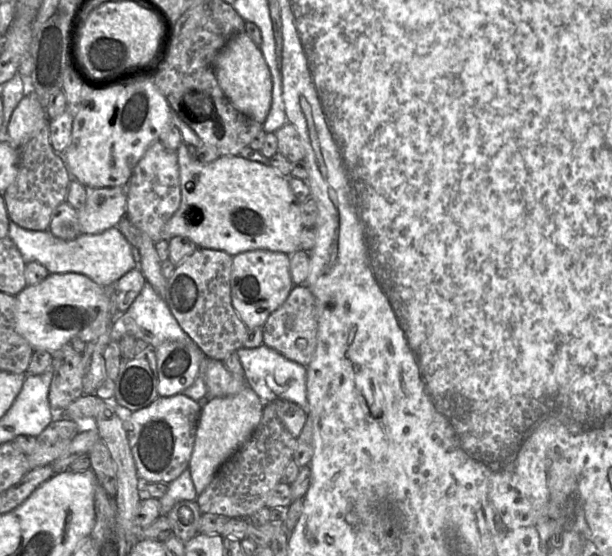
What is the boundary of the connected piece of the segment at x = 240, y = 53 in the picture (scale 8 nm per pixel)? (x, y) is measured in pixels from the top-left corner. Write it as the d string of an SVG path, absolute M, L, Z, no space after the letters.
M245 31L235 34L219 51L215 59L215 75L232 106L245 116L263 124L272 103L272 77L260 48Z

